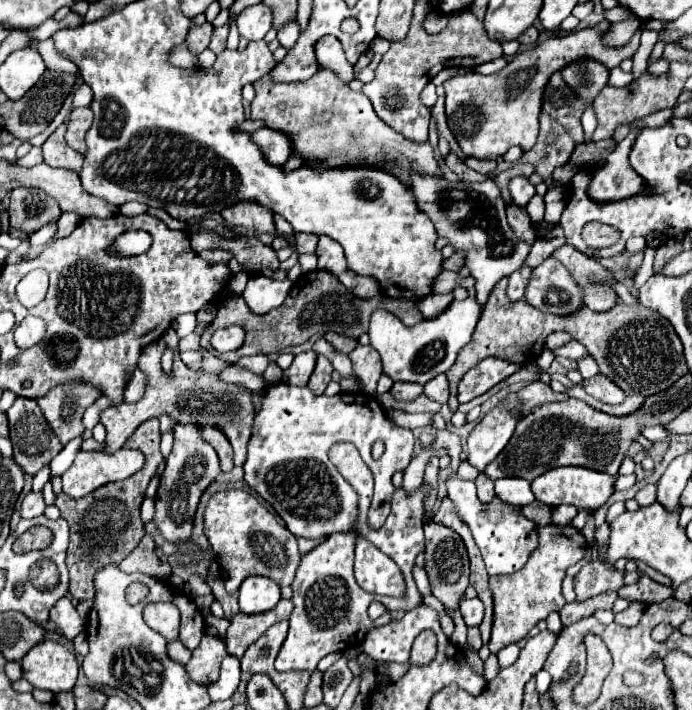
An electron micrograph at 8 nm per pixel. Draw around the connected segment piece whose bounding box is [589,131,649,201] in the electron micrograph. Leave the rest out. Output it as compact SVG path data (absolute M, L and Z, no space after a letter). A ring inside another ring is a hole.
M631 131L621 143L617 143L613 153L597 167L595 179L591 181L589 187L591 199L611 201L611 199L623 199L647 192L649 185L627 163L627 155L631 143L635 141L635 135L639 133Z

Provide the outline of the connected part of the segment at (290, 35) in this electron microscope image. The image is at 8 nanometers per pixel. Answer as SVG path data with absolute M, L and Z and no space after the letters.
M289 19L287 23L283 23L283 27L277 29L277 39L285 49L291 49L295 45L295 39L299 37L299 21L297 19Z

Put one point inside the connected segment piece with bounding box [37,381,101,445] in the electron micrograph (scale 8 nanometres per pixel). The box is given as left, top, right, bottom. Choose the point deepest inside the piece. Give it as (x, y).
(63, 406)

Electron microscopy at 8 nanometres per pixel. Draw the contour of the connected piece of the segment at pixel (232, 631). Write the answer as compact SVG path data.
M281 599L277 603L275 609L267 611L267 613L259 613L259 615L235 615L231 619L231 627L227 631L227 651L235 657L241 659L241 655L245 653L245 647L253 641L257 641L261 637L261 633L265 633L273 623L289 619L293 611L293 603L289 599Z

